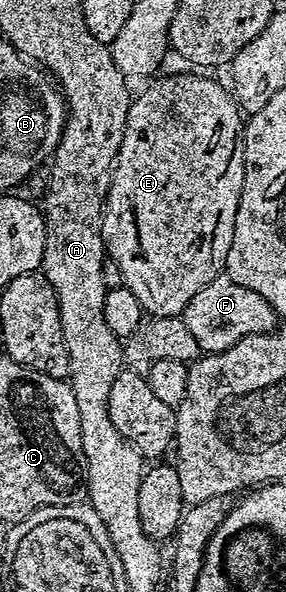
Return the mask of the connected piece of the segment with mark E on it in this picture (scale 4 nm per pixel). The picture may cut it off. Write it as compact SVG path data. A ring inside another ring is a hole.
M191 72L195 73L175 73L172 77L160 76L158 79L152 80L148 84L152 85L148 89L141 90L132 100L129 115L125 119L121 147L115 156L115 164L111 166L111 182L103 204L101 235L106 256L111 257L120 268L123 280L122 288L133 291L133 295L137 295L137 299L151 317L180 316L185 311L189 299L193 299L193 295L197 295L197 291L201 291L201 287L205 287L205 283L209 283L214 277L218 277L224 272L229 247L233 243L233 227L241 199L241 187L243 186L243 147L241 142L245 128L244 114L235 104L232 90L226 84L223 86L221 82L214 81L211 77L202 77L199 74L202 72Z

